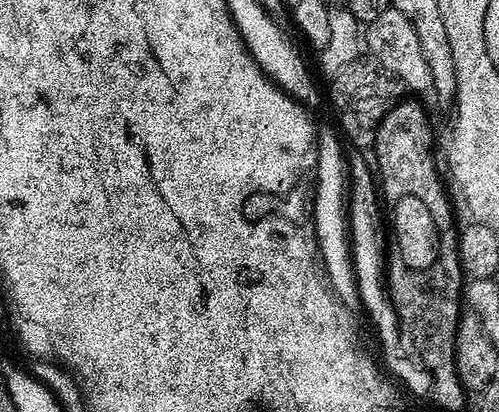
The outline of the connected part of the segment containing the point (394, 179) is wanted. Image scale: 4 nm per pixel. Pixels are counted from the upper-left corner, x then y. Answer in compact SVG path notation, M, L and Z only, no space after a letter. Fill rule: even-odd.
M400 101L381 119L375 128L374 148L378 159L378 187L383 198L395 201L398 197L413 195L423 201L426 209L434 216L441 241L449 242L450 233L457 232L457 224L452 224L452 207L444 196L444 187L436 176L436 163L432 160L432 131L428 128L428 115L416 103Z

